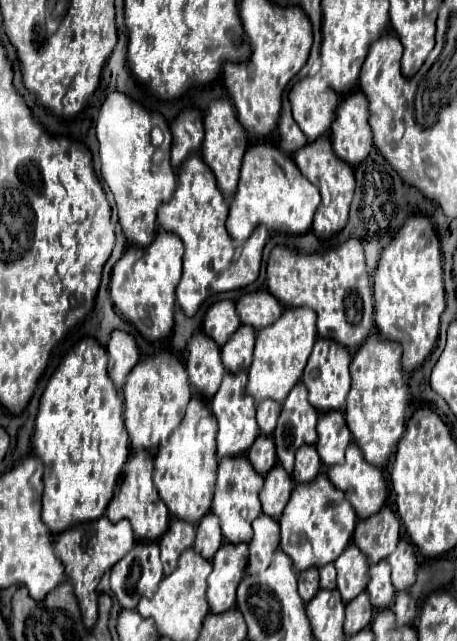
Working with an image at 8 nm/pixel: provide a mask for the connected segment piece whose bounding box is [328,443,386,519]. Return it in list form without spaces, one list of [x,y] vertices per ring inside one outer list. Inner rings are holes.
[[[350,443],[346,449],[346,461],[328,469],[330,481],[346,493],[348,501],[356,509],[358,517],[368,517],[380,511],[386,501],[386,483],[382,471],[370,465],[360,447]]]

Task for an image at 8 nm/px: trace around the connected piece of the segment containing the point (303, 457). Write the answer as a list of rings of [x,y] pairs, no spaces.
[[[302,445],[298,451],[296,451],[296,461],[294,461],[294,471],[292,471],[292,477],[296,483],[308,483],[312,481],[322,469],[322,463],[320,463],[320,457],[316,453],[316,447],[314,445]]]

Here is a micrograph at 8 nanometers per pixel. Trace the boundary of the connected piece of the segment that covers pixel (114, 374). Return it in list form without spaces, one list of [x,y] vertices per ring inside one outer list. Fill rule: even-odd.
[[[114,329],[108,343],[106,343],[106,351],[108,351],[108,373],[114,381],[114,385],[120,389],[124,385],[124,379],[126,379],[128,371],[140,359],[136,341],[130,333]]]

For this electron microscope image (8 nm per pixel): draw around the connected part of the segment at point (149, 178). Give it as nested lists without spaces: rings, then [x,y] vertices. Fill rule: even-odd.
[[[116,91],[110,93],[100,107],[96,135],[100,143],[100,173],[116,197],[122,231],[130,243],[146,247],[156,233],[156,209],[162,201],[172,197],[172,191],[176,191],[176,173],[170,163],[172,135],[168,123],[160,113],[150,113],[126,93]],[[158,125],[164,133],[162,163],[154,163],[156,147],[150,141],[150,131]]]

